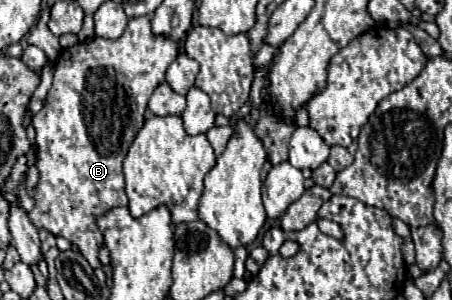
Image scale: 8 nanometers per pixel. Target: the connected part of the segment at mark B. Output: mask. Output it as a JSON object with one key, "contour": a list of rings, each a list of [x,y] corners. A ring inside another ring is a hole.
{"contour":[[[142,16],[142,18],[130,18],[124,34],[116,40],[110,40],[110,38],[98,38],[94,36],[92,40],[88,42],[78,42],[74,44],[72,48],[66,48],[60,52],[58,56],[58,62],[56,62],[56,70],[54,70],[54,84],[46,96],[46,102],[44,102],[44,108],[32,116],[32,126],[36,130],[36,144],[40,146],[40,152],[38,152],[38,170],[40,170],[40,182],[38,182],[38,200],[36,200],[36,206],[34,210],[30,212],[30,220],[36,228],[46,228],[50,230],[54,236],[64,236],[66,240],[70,240],[72,244],[78,246],[78,250],[84,254],[84,258],[90,262],[92,268],[102,268],[100,260],[98,260],[98,250],[102,248],[102,234],[98,232],[98,226],[96,226],[96,216],[108,212],[110,208],[114,206],[126,206],[128,204],[128,198],[126,198],[126,192],[124,192],[124,174],[122,174],[122,160],[134,140],[134,136],[138,134],[138,130],[142,128],[144,124],[144,114],[146,114],[146,106],[148,106],[148,98],[150,94],[154,92],[154,88],[164,80],[164,74],[168,70],[168,66],[174,62],[178,54],[178,44],[170,38],[170,36],[156,36],[150,28],[150,16]],[[94,72],[108,72],[108,80],[106,84],[104,82],[92,82],[90,78],[94,76]]]}

